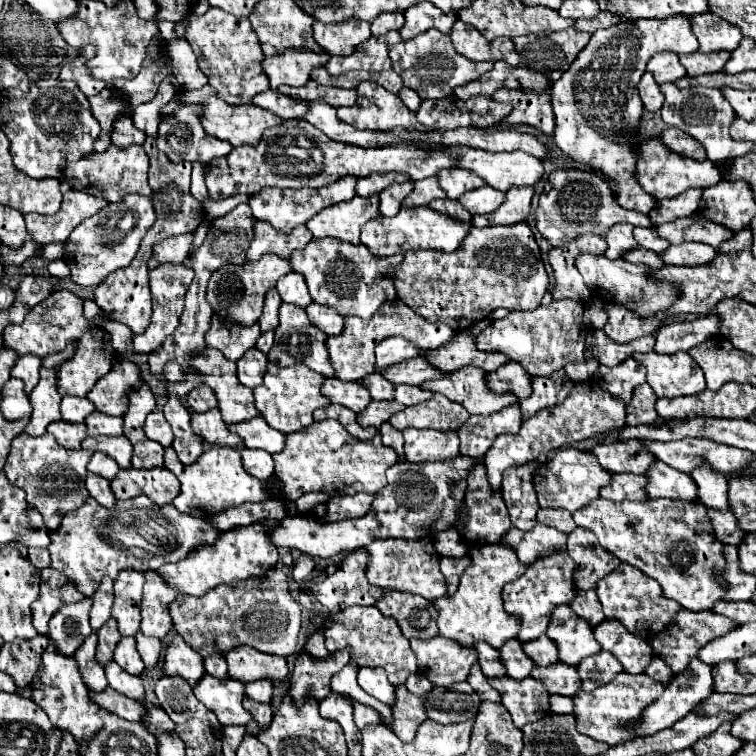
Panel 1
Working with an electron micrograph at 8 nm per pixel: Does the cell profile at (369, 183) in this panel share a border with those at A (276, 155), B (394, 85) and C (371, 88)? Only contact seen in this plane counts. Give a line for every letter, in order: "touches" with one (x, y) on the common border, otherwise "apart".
A: touches (385, 173)
B: apart
C: apart

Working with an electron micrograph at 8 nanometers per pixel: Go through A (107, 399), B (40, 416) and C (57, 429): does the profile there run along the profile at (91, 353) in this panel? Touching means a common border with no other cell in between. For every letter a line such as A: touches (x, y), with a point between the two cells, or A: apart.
A: touches (101, 377)
B: touches (60, 365)
C: apart

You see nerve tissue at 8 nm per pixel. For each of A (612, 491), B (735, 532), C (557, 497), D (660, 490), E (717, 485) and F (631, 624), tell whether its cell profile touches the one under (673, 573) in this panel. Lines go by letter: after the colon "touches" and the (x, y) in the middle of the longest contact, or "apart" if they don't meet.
A: touches (624, 500)
B: touches (712, 528)
C: touches (586, 505)
D: touches (675, 499)
E: touches (704, 503)
F: touches (656, 581)

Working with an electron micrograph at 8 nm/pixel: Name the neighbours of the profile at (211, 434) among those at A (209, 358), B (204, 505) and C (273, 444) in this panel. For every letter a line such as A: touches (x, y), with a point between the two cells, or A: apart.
A: touches (222, 417)
B: touches (227, 446)
C: touches (237, 435)

